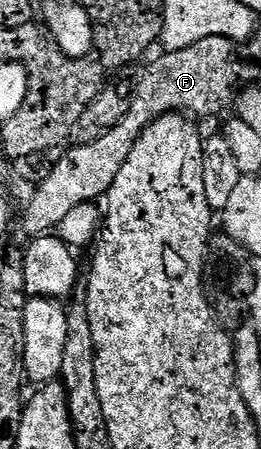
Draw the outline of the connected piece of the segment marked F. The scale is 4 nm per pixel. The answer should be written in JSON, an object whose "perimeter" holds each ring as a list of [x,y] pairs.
{"perimeter":[[[203,37],[187,49],[165,51],[141,75],[128,96],[123,117],[110,131],[90,143],[70,146],[49,167],[47,174],[32,189],[33,197],[21,217],[21,225],[28,237],[48,234],[58,228],[68,213],[77,206],[100,200],[111,189],[119,169],[127,161],[138,137],[160,115],[184,113],[186,116],[213,115],[221,103],[229,99],[237,79],[245,75],[245,67],[233,52],[234,40],[223,37]]]}

